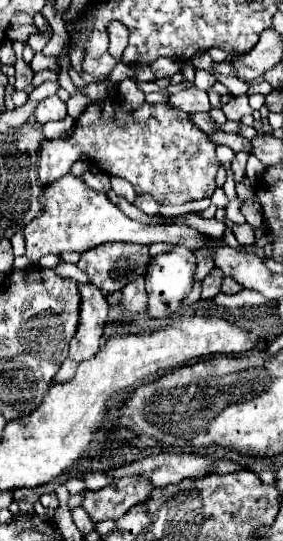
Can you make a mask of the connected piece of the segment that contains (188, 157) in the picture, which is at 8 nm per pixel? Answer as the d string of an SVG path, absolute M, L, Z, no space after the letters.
M117 99L93 103L77 119L75 133L69 139L43 141L39 145L39 177L43 185L63 177L81 157L103 173L127 179L137 195L149 193L161 205L205 199L217 189L215 173L219 163L215 159L215 145L191 123L189 113L171 109L167 103L143 103L135 111L125 111Z

